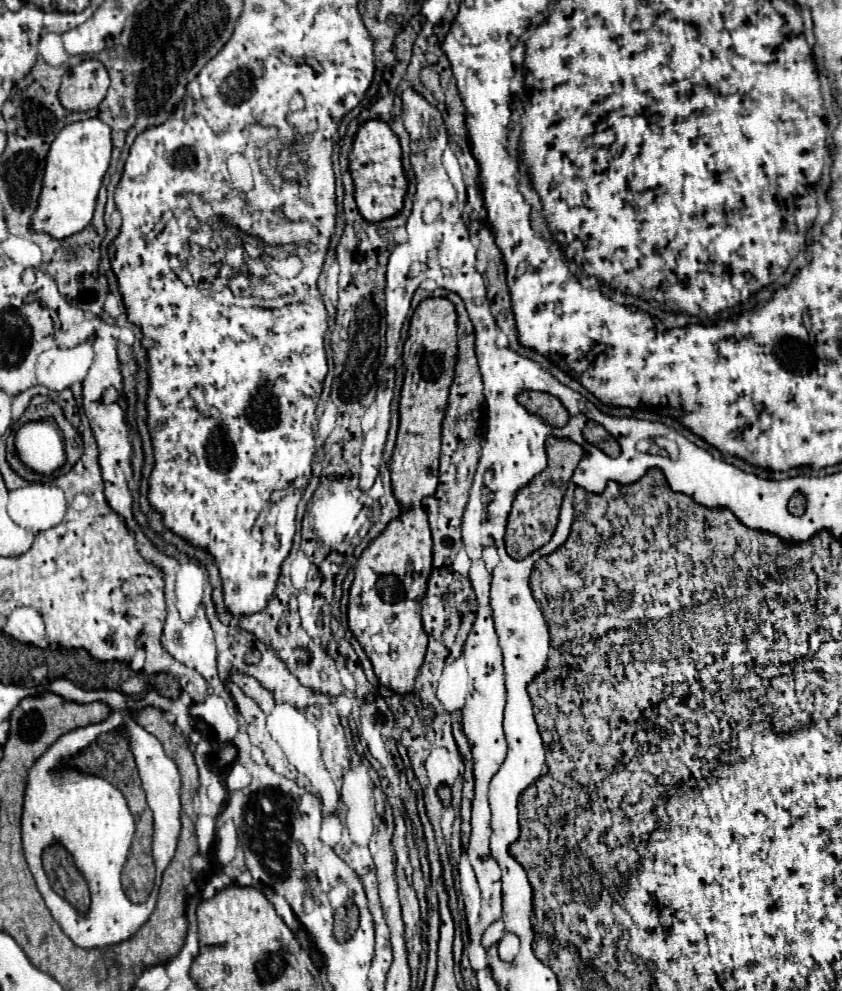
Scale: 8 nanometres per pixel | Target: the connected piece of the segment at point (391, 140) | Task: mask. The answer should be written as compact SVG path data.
M372 119L360 125L350 151L350 173L356 187L358 211L364 219L376 223L380 219L390 219L402 211L404 197L408 191L408 179L402 167L400 141L396 133L388 127L388 123Z

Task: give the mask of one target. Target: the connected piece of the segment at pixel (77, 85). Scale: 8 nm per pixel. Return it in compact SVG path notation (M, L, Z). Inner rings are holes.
M86 59L74 65L60 83L58 99L68 111L88 111L100 105L106 97L110 77L106 67L96 59Z

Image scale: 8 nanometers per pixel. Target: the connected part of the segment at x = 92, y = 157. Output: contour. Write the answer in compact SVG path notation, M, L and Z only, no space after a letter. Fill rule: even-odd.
M84 119L66 125L48 149L42 191L36 211L32 213L32 231L52 235L52 239L66 239L84 229L94 215L96 195L110 167L110 153L110 127L100 119Z

